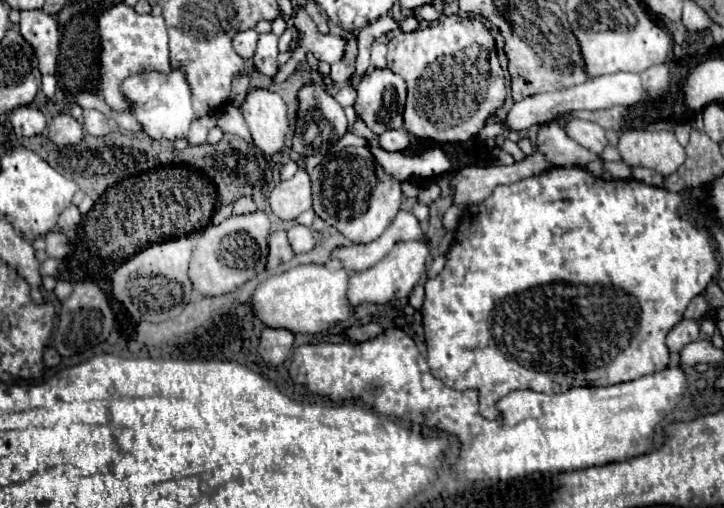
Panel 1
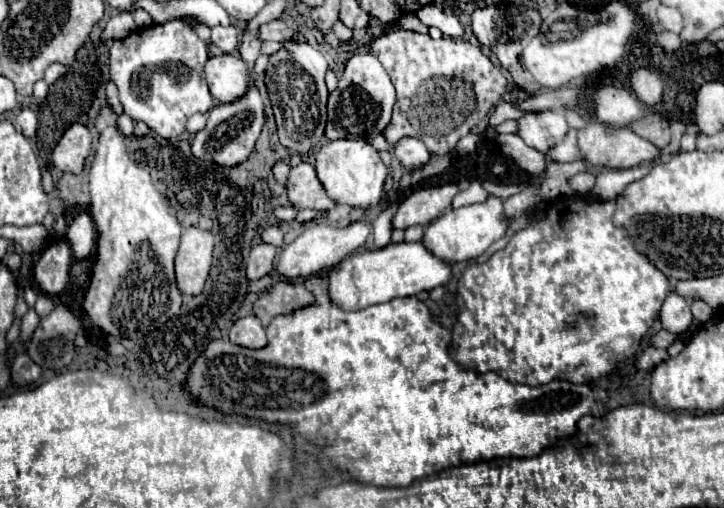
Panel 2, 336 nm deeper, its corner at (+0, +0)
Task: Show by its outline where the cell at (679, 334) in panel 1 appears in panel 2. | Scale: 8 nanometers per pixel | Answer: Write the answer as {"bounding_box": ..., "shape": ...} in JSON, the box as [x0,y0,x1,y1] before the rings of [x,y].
{"bounding_box":[660,291,694,335],"shape":[[[672,291],[664,299],[664,305],[662,305],[662,311],[660,311],[662,329],[666,329],[670,333],[676,333],[676,335],[682,335],[682,333],[686,333],[690,329],[692,319],[694,317],[692,317],[688,301]]]}

